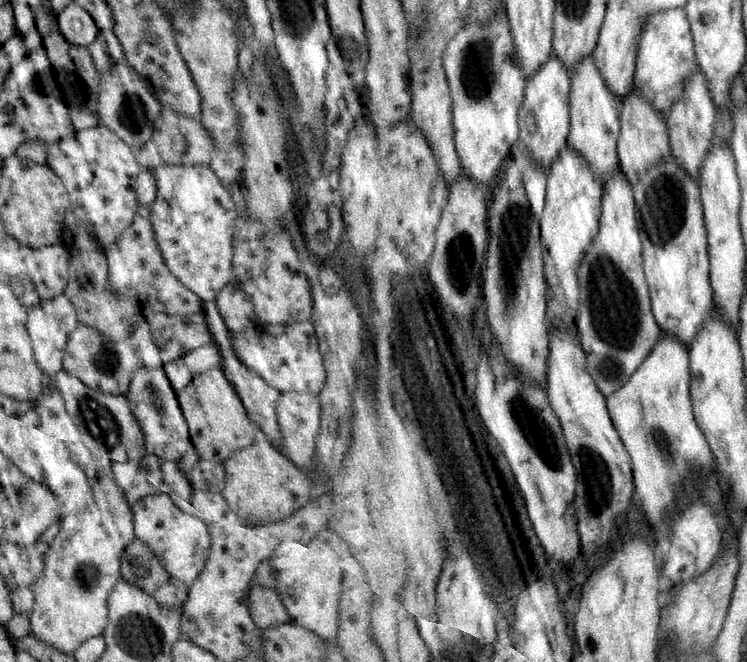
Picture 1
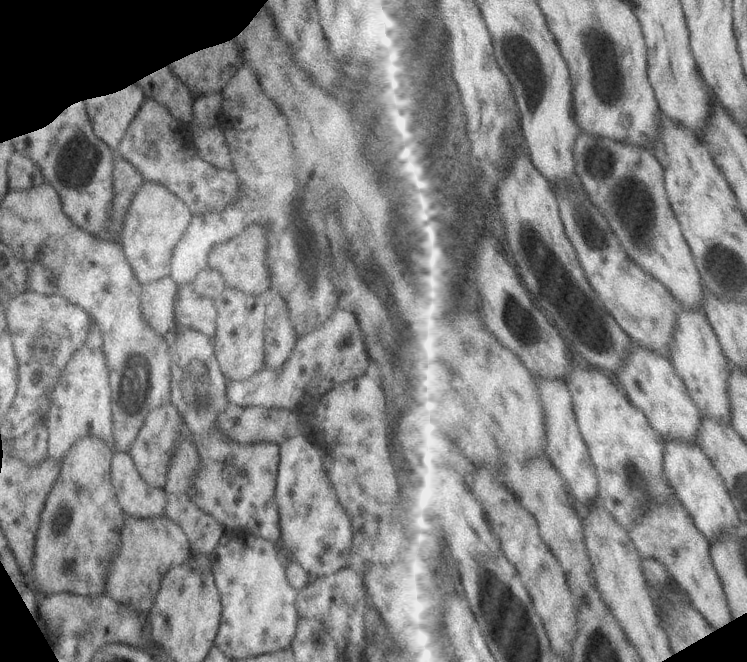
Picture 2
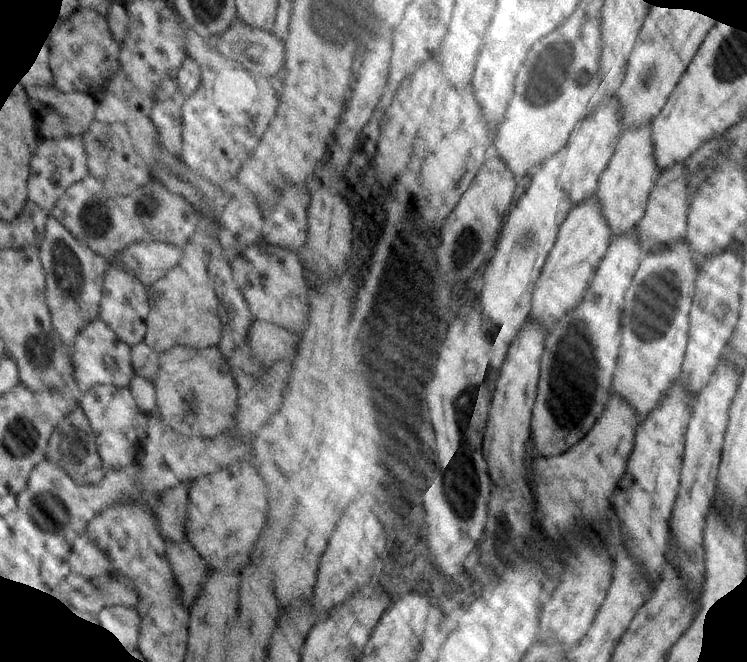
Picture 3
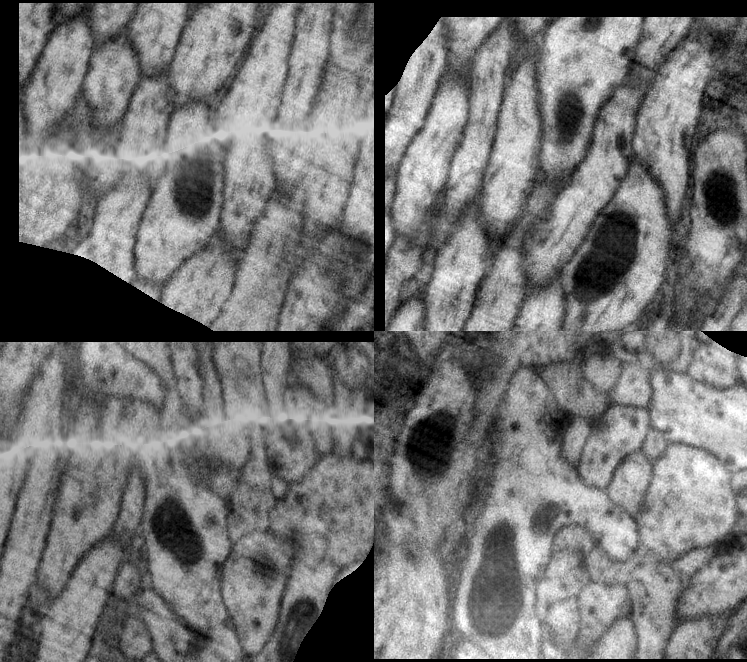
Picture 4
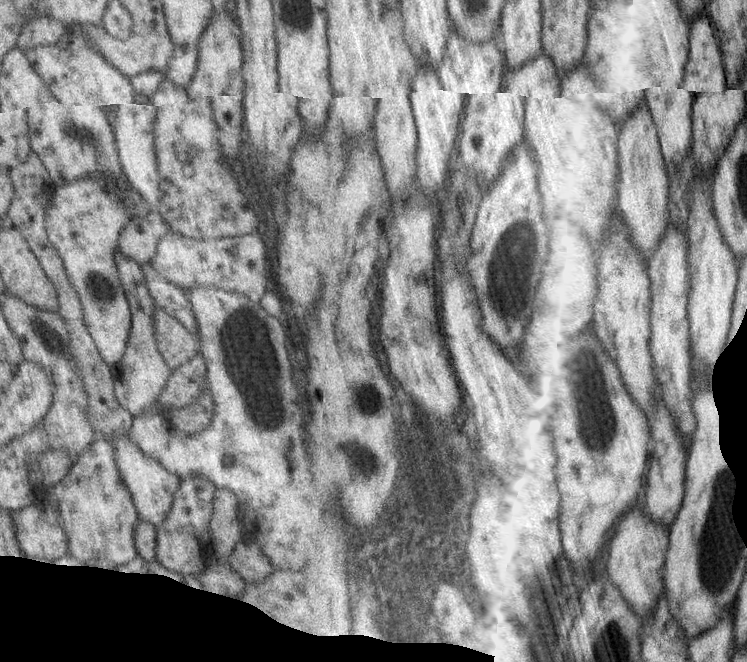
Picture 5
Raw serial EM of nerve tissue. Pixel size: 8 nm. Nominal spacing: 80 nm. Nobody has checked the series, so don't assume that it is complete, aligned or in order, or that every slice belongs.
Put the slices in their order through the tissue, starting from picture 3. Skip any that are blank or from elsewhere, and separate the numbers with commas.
3, 1, 2, 5, 4

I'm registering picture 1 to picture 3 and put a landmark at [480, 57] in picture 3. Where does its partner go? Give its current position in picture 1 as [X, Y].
[408, 72]

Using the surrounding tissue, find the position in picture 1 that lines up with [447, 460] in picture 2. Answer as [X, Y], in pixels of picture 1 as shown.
[329, 186]

